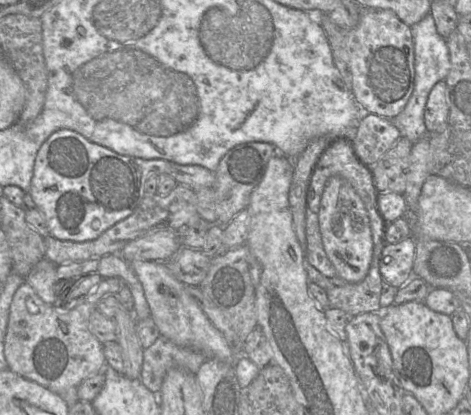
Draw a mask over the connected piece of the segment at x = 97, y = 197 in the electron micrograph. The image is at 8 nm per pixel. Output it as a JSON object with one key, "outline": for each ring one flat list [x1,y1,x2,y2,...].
{"outline":[[60,129,39,148,27,194,32,205,43,213,50,236,59,240,85,242,96,239,130,216,143,198,143,176,153,174,167,174,179,185,195,191,215,188,215,172,202,166,123,156,73,130]]}

